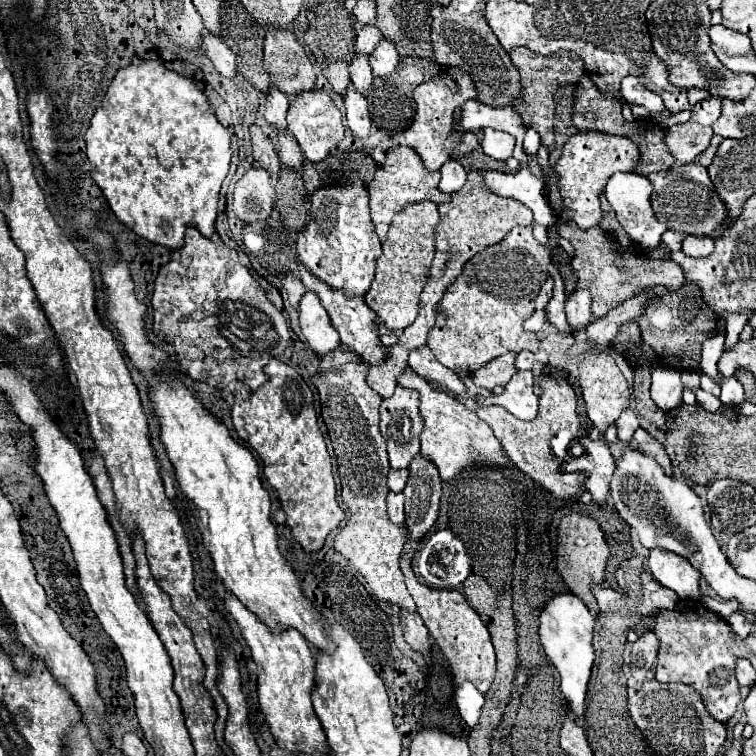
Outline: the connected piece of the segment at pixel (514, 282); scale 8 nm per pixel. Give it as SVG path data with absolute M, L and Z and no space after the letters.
M514 227L502 243L496 243L492 247L486 247L466 267L462 273L454 279L454 283L448 287L444 297L440 299L436 307L436 323L428 333L428 349L434 353L434 357L446 365L448 369L460 367L466 373L476 371L478 367L486 365L490 359L504 355L508 351L538 351L540 341L536 335L530 335L524 331L522 323L534 313L534 299L542 287L542 283L548 279L548 265L550 265L550 251L540 245L534 235L532 227Z

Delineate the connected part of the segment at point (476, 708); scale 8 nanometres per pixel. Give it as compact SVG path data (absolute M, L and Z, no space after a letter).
M462 683L456 693L454 693L460 717L466 721L468 727L474 727L480 719L482 705L484 705L484 695L472 685L472 683Z

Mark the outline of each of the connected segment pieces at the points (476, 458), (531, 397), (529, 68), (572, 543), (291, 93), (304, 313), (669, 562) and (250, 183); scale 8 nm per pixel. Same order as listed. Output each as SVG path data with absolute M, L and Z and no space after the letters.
M410 367L402 369L402 373L398 375L398 385L420 393L420 415L424 419L424 429L420 435L422 439L420 455L438 467L438 473L444 483L452 481L454 477L468 469L498 469L502 471L502 475L506 475L506 479L514 479L512 461L508 459L500 441L494 437L490 427L482 423L472 411L468 411L458 399L444 391L436 391Z
M518 371L510 383L506 385L506 391L502 395L488 395L482 397L482 403L494 403L504 409L508 409L514 417L522 421L532 421L538 415L538 397L532 391L534 387L534 375L532 371Z
M516 47L512 53L512 63L518 67L520 77L522 77L522 101L516 101L514 107L516 111L522 115L526 127L532 127L540 133L542 143L546 147L552 147L554 143L554 133L552 133L552 121L554 121L554 109L556 109L556 101L554 101L554 93L562 87L562 85L570 85L574 81L578 81L584 75L584 63L578 55L570 53L570 51L558 51L554 55L540 55L534 53L526 47Z
M566 515L562 517L558 525L558 573L564 577L566 585L570 591L584 601L584 605L592 611L596 617L598 611L598 601L592 593L592 585L604 585L604 573L606 573L606 563L610 559L610 549L604 541L600 525L586 517L586 515Z
M266 29L264 67L272 85L288 97L298 97L302 91L316 89L314 67L304 53L304 47L290 31Z
M306 293L298 305L298 311L302 335L306 337L314 353L318 357L324 357L330 351L336 351L340 345L338 333L334 331L334 327L330 327L330 317L318 303L318 297L314 293Z
M650 549L648 567L652 577L660 585L676 591L680 599L700 599L700 573L684 557L664 549Z
M252 167L234 187L234 215L244 223L266 221L274 209L276 189L264 169Z

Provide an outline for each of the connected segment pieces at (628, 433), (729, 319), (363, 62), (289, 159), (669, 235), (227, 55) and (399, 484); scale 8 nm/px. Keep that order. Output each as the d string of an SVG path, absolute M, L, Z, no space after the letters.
M628 407L628 409L620 415L620 419L616 421L616 427L618 427L618 439L624 441L624 443L630 443L634 431L640 427L636 413Z
M744 313L744 315L722 315L722 317L726 319L726 343L724 343L724 349L730 351L738 343L738 335L740 335L742 327L748 323L748 313Z
M356 55L354 61L350 63L350 79L352 79L352 85L356 87L356 91L364 93L370 89L372 85L372 71L370 71L370 63L368 63L368 57L366 55Z
M288 131L280 133L280 143L278 143L276 151L278 151L278 157L280 157L280 161L282 161L284 167L288 167L292 171L298 171L302 167L304 155L302 155L296 139Z
M672 229L664 231L664 235L662 235L662 243L666 243L666 247L668 247L670 251L678 251L682 239L684 239L684 233L680 233L680 231L672 231Z
M208 33L204 39L204 51L220 75L224 75L228 79L234 79L238 75L236 55L230 51L230 47L220 37L214 37Z
M408 469L404 471L390 471L388 473L388 489L394 493L402 493L408 483Z

